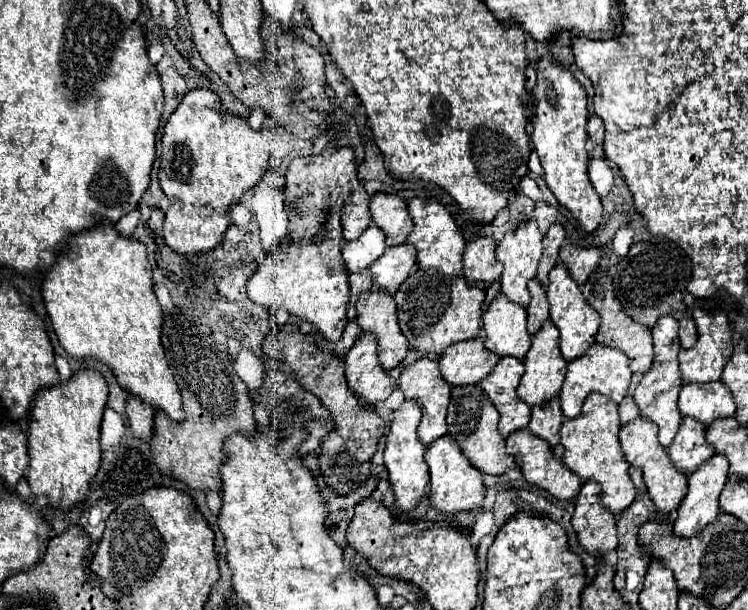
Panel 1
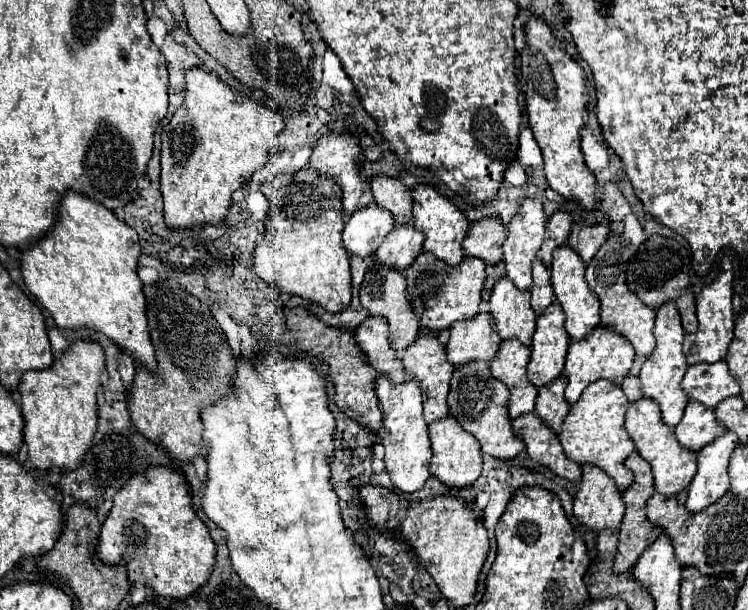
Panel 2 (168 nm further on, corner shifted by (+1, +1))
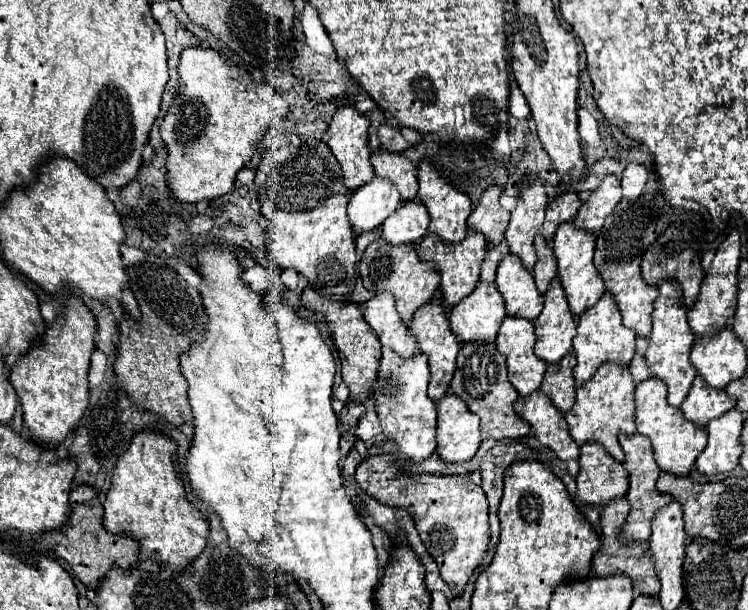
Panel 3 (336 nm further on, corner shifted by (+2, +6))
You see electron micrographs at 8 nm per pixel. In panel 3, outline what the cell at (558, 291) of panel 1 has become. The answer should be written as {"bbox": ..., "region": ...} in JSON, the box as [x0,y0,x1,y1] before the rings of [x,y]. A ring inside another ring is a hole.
{"bbox":[553,223,605,317],"region":[[[563,223],[555,237],[553,237],[553,253],[557,259],[557,271],[559,271],[559,281],[567,293],[569,309],[575,317],[585,313],[589,307],[593,307],[605,293],[605,285],[597,269],[593,267],[593,249],[595,249],[595,235],[577,229],[571,223]]]}

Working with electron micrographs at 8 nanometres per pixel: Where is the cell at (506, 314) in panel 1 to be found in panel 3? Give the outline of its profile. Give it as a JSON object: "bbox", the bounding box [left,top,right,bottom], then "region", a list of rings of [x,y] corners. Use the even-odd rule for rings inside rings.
{"bbox":[495,253,543,321],"region":[[[509,253],[499,263],[495,287],[505,299],[505,311],[509,317],[535,321],[537,315],[541,313],[543,297],[535,287],[533,273],[523,269],[519,257]]]}

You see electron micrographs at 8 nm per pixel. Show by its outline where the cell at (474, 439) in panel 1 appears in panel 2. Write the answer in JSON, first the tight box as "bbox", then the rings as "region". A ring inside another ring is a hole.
{"bbox":[448,362,524,460],"region":[[[488,362],[464,364],[456,368],[452,376],[450,394],[448,394],[450,414],[460,422],[460,426],[466,432],[470,432],[482,444],[484,454],[490,454],[500,460],[512,460],[524,450],[524,442],[514,434],[510,426],[508,398],[510,398],[510,390],[506,388],[506,384],[502,384],[490,374]]]}

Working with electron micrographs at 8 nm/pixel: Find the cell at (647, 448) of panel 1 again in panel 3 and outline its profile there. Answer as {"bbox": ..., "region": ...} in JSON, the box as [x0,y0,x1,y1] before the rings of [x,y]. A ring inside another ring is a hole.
{"bbox":[635,377,707,477],"region":[[[649,377],[647,381],[639,383],[635,389],[635,425],[637,425],[637,433],[651,439],[653,455],[659,469],[663,473],[683,477],[691,473],[697,455],[705,449],[707,433],[701,427],[687,421],[679,409],[673,409],[667,403],[665,397],[667,397],[667,387],[663,385],[663,381]]]}

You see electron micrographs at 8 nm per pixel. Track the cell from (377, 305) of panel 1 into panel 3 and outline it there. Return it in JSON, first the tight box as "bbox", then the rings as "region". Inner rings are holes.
{"bbox":[359,239,439,325],"region":[[[383,239],[373,241],[365,249],[365,253],[359,261],[359,273],[361,273],[363,285],[367,291],[371,291],[373,295],[391,293],[395,297],[397,311],[405,325],[411,323],[413,313],[421,305],[425,305],[433,299],[433,295],[439,287],[439,273],[435,271],[435,267],[431,263],[419,261],[419,257],[415,253],[415,245],[389,245]]]}

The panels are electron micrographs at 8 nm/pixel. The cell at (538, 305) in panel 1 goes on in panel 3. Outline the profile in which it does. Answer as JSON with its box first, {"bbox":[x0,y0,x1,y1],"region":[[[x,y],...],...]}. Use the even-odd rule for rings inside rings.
{"bbox":[533,235,557,295],"region":[[[541,235],[535,237],[535,251],[537,251],[537,263],[533,267],[533,275],[535,275],[537,291],[543,295],[557,275],[557,265],[551,245]]]}

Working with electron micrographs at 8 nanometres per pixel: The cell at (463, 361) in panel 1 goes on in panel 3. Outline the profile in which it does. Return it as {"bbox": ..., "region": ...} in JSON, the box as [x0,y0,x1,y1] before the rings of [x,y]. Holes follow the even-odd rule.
{"bbox":[449,281,505,343],"region":[[[479,281],[475,291],[461,299],[449,313],[449,325],[459,343],[493,343],[505,319],[503,297],[493,283]]]}

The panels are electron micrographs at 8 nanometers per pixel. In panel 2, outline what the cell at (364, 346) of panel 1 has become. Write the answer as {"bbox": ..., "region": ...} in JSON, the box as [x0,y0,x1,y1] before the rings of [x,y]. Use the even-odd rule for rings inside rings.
{"bbox":[356,316,406,384],"region":[[[368,316],[356,328],[356,342],[366,354],[372,368],[376,368],[378,374],[388,374],[392,382],[400,384],[406,380],[406,372],[398,352],[390,348],[388,336],[390,336],[388,322],[382,316]]]}

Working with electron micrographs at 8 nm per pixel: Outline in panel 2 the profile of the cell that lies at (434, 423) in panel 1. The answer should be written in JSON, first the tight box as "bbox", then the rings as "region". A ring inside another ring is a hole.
{"bbox":[402,334,454,424],"region":[[[428,334],[428,336],[416,338],[414,344],[410,344],[406,348],[402,362],[406,366],[406,372],[412,374],[416,380],[420,380],[422,390],[426,392],[426,400],[424,400],[424,418],[426,418],[426,422],[430,424],[430,422],[434,422],[438,418],[448,416],[446,396],[448,396],[448,390],[450,390],[450,378],[452,378],[452,372],[454,372],[454,364],[448,362],[446,348],[440,344],[438,336]]]}

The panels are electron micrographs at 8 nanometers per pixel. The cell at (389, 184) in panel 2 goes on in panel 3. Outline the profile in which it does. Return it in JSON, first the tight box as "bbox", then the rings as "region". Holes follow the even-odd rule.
{"bbox":[371,151,417,201],"region":[[[391,151],[373,153],[371,165],[377,177],[389,179],[397,187],[401,201],[417,199],[417,169],[405,155],[391,153]]]}

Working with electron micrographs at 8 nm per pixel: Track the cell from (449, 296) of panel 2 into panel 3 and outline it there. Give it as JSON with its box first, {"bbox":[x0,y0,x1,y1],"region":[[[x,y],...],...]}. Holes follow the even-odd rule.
{"bbox":[417,231,487,307],"region":[[[469,231],[467,237],[457,245],[447,245],[433,233],[427,233],[423,237],[423,241],[417,245],[419,259],[421,261],[431,261],[435,265],[435,269],[439,271],[439,275],[441,275],[439,289],[441,289],[441,295],[443,295],[443,301],[445,301],[447,307],[457,305],[463,297],[473,293],[473,289],[475,289],[475,285],[479,281],[481,263],[485,259],[485,253],[487,253],[485,237],[481,233],[473,233],[473,231]]]}

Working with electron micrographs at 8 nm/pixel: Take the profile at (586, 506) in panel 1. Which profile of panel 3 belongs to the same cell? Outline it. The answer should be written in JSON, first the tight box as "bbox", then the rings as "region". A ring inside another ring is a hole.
{"bbox":[577,443,629,507],"region":[[[585,443],[581,447],[581,455],[579,455],[579,475],[577,475],[577,497],[583,505],[593,505],[593,507],[605,507],[611,501],[617,501],[621,497],[625,497],[627,489],[629,489],[629,481],[627,481],[627,471],[621,463],[617,463],[615,459],[609,457],[609,453],[597,445],[597,443]]]}

